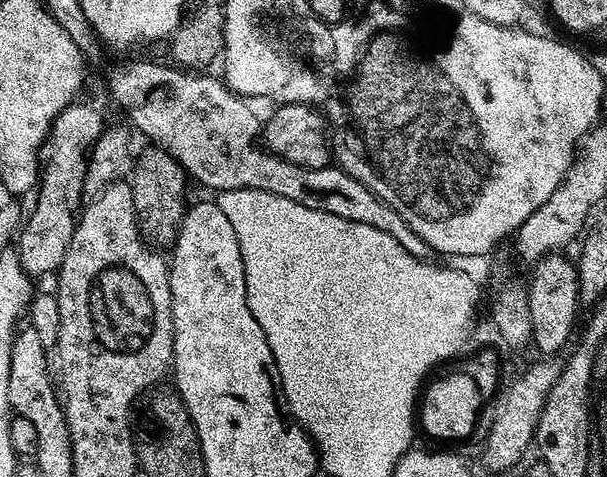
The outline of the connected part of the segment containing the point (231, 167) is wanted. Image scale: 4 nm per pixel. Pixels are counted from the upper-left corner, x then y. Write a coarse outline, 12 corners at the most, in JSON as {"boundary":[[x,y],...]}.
{"boundary":[[205,72],[113,78],[132,127],[212,192],[261,190],[433,251],[338,166],[258,144],[250,103]]}

